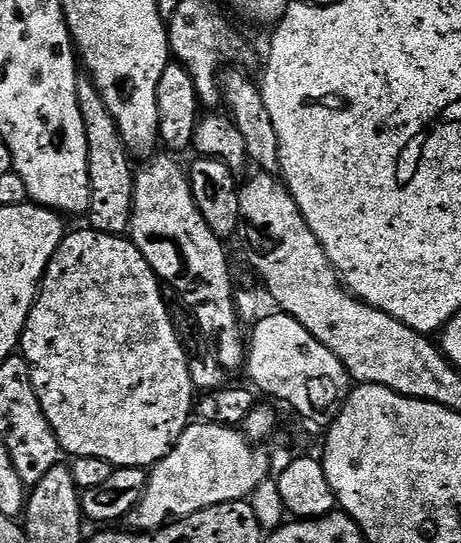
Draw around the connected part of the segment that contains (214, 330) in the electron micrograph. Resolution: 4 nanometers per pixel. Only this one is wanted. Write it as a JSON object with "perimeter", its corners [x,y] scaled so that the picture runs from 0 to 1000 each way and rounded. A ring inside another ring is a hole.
{"perimeter":[[[375,285],[341,287],[325,287],[308,302],[317,304],[302,311],[289,337],[289,394],[280,405],[284,442],[302,455],[310,477],[319,477],[319,484],[343,512],[364,530],[369,525],[393,545],[395,558],[390,560],[423,573],[436,610],[451,622],[482,676],[495,683],[508,683],[514,678],[521,681],[534,670],[536,628],[529,619],[523,622],[523,602],[514,595],[505,517],[497,512],[497,473],[488,468],[488,451],[460,429],[456,418],[443,409],[440,398],[434,396],[423,366],[416,363],[403,313],[399,309],[393,313],[384,306],[386,291]]]}

